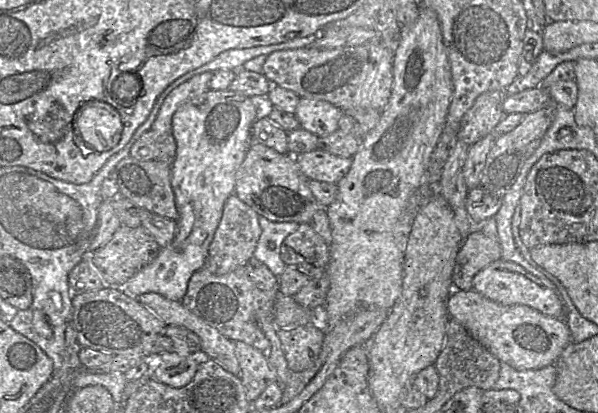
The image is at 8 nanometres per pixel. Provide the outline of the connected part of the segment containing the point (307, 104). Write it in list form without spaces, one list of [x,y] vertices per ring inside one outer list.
[[[300,98],[294,112],[299,127],[318,137],[337,130],[342,114],[343,110],[327,101],[308,98]]]

